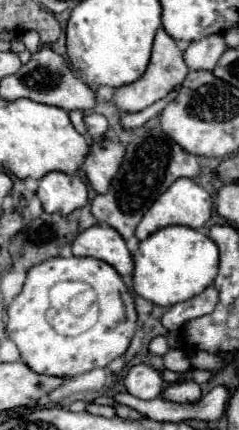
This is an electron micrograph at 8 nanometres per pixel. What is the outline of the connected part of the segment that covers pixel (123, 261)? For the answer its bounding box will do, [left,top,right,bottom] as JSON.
[72,224,132,276]

